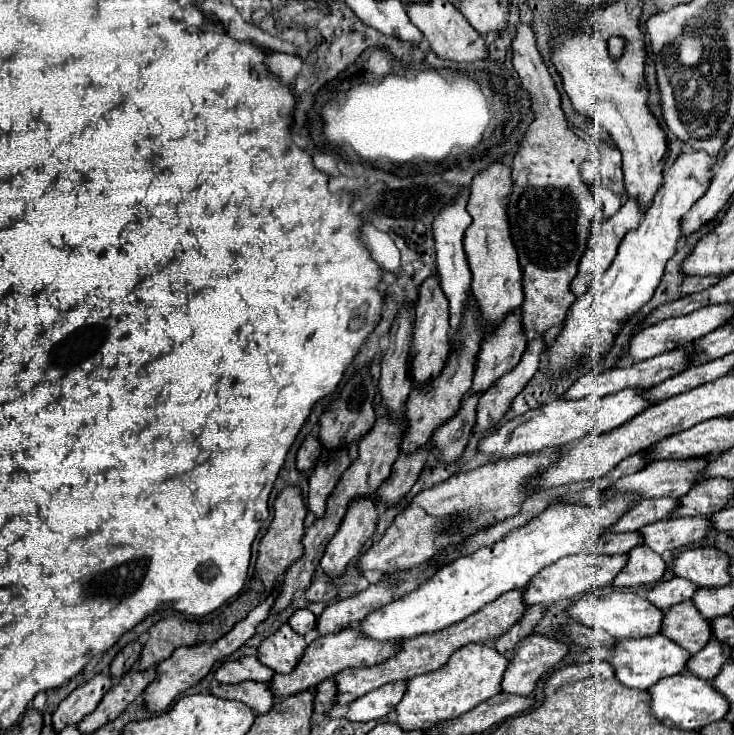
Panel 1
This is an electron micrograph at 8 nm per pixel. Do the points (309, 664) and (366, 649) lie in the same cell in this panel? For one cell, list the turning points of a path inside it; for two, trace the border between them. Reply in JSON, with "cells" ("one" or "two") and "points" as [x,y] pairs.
{"cells":"one","points":[[325,667]]}

